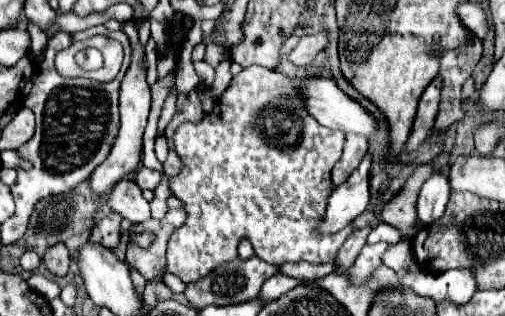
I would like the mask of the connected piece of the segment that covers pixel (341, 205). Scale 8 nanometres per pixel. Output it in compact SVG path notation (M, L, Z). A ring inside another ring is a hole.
M365 156L359 168L339 188L331 192L321 232L339 232L367 208L371 198L369 168L371 168L371 158Z

